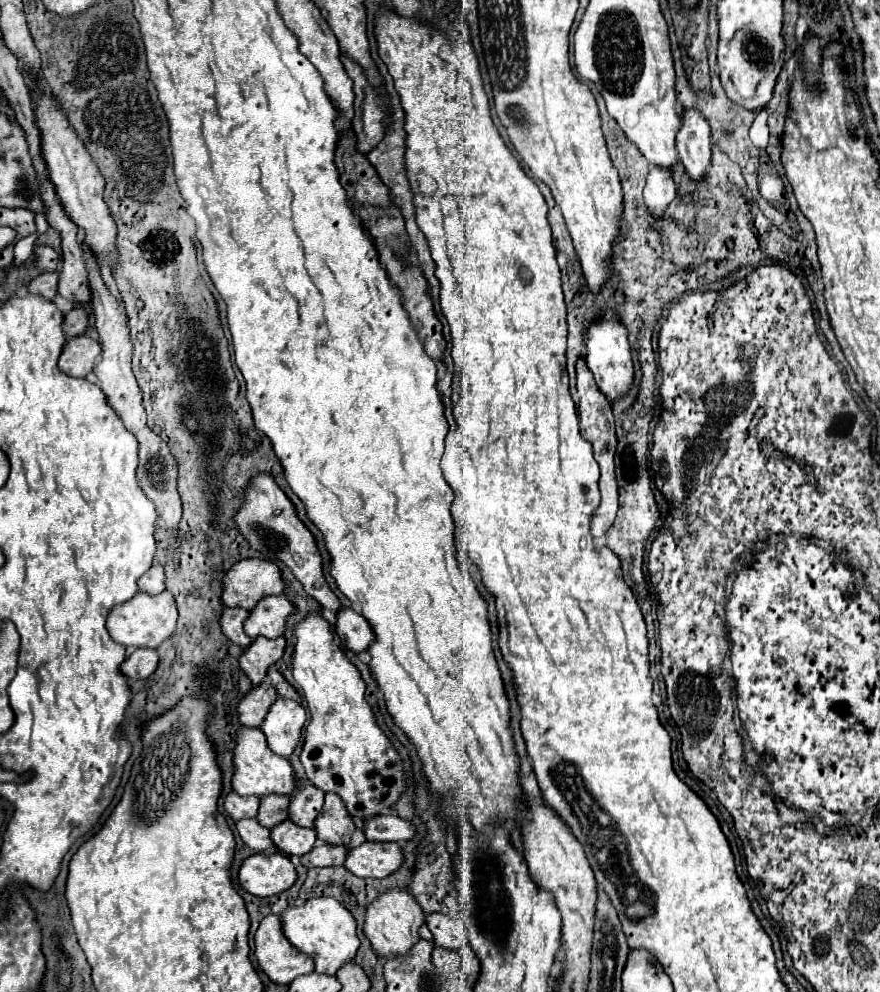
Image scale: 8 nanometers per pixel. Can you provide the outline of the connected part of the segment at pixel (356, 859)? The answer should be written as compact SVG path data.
M363 843L349 851L345 867L357 877L383 879L399 871L405 857L397 843Z

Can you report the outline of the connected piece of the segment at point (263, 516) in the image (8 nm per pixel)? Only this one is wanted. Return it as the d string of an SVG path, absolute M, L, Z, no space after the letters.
M263 473L253 479L253 485L249 485L249 493L245 495L245 505L237 513L235 521L237 521L241 535L249 541L249 545L269 559L279 557L293 571L293 575L303 583L307 595L311 595L321 607L331 609L333 613L337 613L341 609L337 595L329 589L329 585L323 577L323 557L317 549L317 543L315 543L311 531L297 517L293 503L277 487L277 483L271 475Z

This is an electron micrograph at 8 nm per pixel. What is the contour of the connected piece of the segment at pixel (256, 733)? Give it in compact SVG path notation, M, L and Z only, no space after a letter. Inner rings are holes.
M241 727L237 733L237 747L235 747L235 775L233 775L233 789L241 797L265 797L271 793L277 795L289 795L295 789L295 771L291 763L279 755L275 755L267 741L265 733L261 729L251 729L251 727Z

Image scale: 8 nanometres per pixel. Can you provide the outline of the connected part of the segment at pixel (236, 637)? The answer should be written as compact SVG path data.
M225 607L223 609L223 617L221 617L221 627L223 627L223 633L237 645L241 645L243 649L247 649L251 645L251 637L243 631L243 623L245 619L249 617L249 611L247 609L229 609Z

